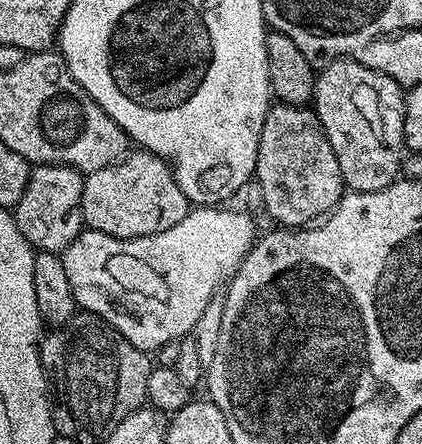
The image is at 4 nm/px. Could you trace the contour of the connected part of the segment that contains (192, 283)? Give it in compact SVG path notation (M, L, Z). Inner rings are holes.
M216 205L197 206L195 209L189 210L188 215L182 217L182 221L178 221L178 225L174 225L174 229L166 229L157 235L138 237L137 239L115 239L106 233L98 233L87 229L81 230L80 236L62 253L66 265L66 277L70 280L70 289L74 289L77 308L89 311L91 315L102 317L111 327L118 329L118 333L122 333L122 337L126 337L126 341L130 341L130 345L149 353L159 352L160 347L166 345L166 341L171 339L181 340L184 336L193 334L202 311L206 309L206 305L209 305L212 299L217 298L219 291L216 290L220 286L221 290L236 274L236 270L240 268L240 263L247 257L248 251L254 242L254 234L252 235L252 221L254 219L251 214L240 209L239 211L220 210L224 209Z

